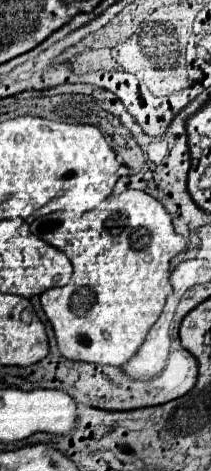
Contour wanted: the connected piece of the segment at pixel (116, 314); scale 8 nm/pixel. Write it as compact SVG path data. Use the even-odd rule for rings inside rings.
M125 190L119 196L109 196L97 208L87 212L51 212L31 224L31 232L63 250L73 264L69 284L51 288L41 294L41 306L53 324L59 352L75 362L95 362L123 366L145 342L147 332L157 322L167 296L173 292L169 282L169 260L187 250L187 240L173 230L171 216L163 204L143 190Z

